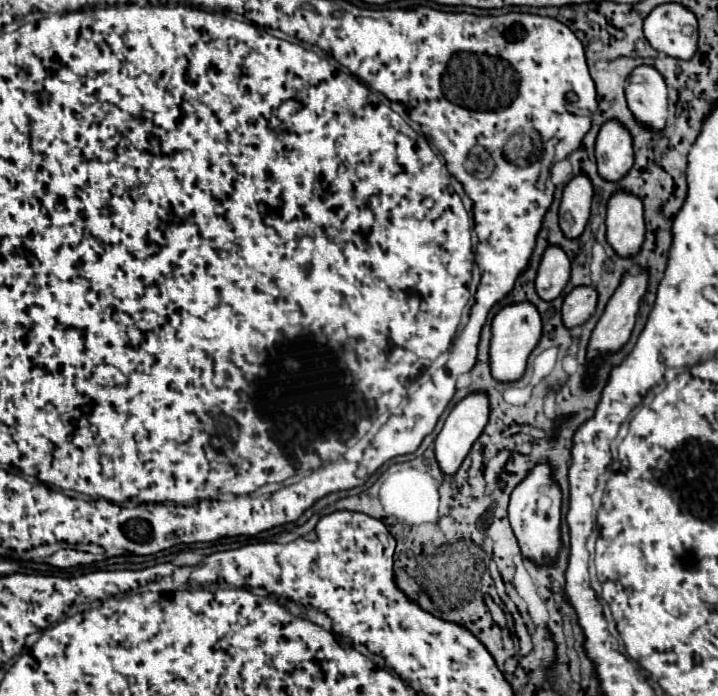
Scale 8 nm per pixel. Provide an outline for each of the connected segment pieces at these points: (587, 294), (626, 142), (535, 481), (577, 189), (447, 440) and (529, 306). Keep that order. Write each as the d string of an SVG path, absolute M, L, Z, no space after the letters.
M575 287L563 301L563 323L565 327L579 327L583 325L597 305L597 291L595 287Z
M609 119L601 125L595 157L599 175L607 181L619 181L633 167L633 137L623 123Z
M537 465L511 493L509 521L519 541L521 553L535 563L551 563L559 551L559 523L561 523L561 491L551 481L549 465Z
M585 173L575 175L565 185L561 207L559 207L559 225L567 237L575 239L583 233L589 221L593 193L595 193L593 183Z
M475 391L475 393L469 393L465 399L461 399L453 411L449 413L441 433L437 435L435 439L435 457L439 461L439 467L443 473L455 473L459 469L459 465L463 463L463 459L467 457L471 445L477 441L477 437L483 433L487 421L489 421L489 413L491 413L491 403L489 403L489 397L487 393L483 391Z
M529 301L521 303L511 303L505 305L493 319L493 339L491 339L491 349L489 349L489 359L491 359L491 373L499 381L517 381L527 365L527 357L535 349L535 345L541 339L543 333L543 321L537 311L537 307Z

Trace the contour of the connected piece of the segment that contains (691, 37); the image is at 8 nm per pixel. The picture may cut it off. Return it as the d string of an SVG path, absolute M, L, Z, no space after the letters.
M681 3L657 5L645 19L645 37L669 57L691 59L697 51L697 17Z

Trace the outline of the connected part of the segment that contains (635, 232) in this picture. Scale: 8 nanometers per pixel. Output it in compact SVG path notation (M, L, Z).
M615 191L607 203L607 241L623 257L635 255L645 239L643 203L629 191Z

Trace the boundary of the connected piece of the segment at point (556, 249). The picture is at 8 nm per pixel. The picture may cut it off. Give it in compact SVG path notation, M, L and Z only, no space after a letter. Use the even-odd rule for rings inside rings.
M549 245L541 257L535 289L541 299L555 299L569 281L569 257L559 245Z

